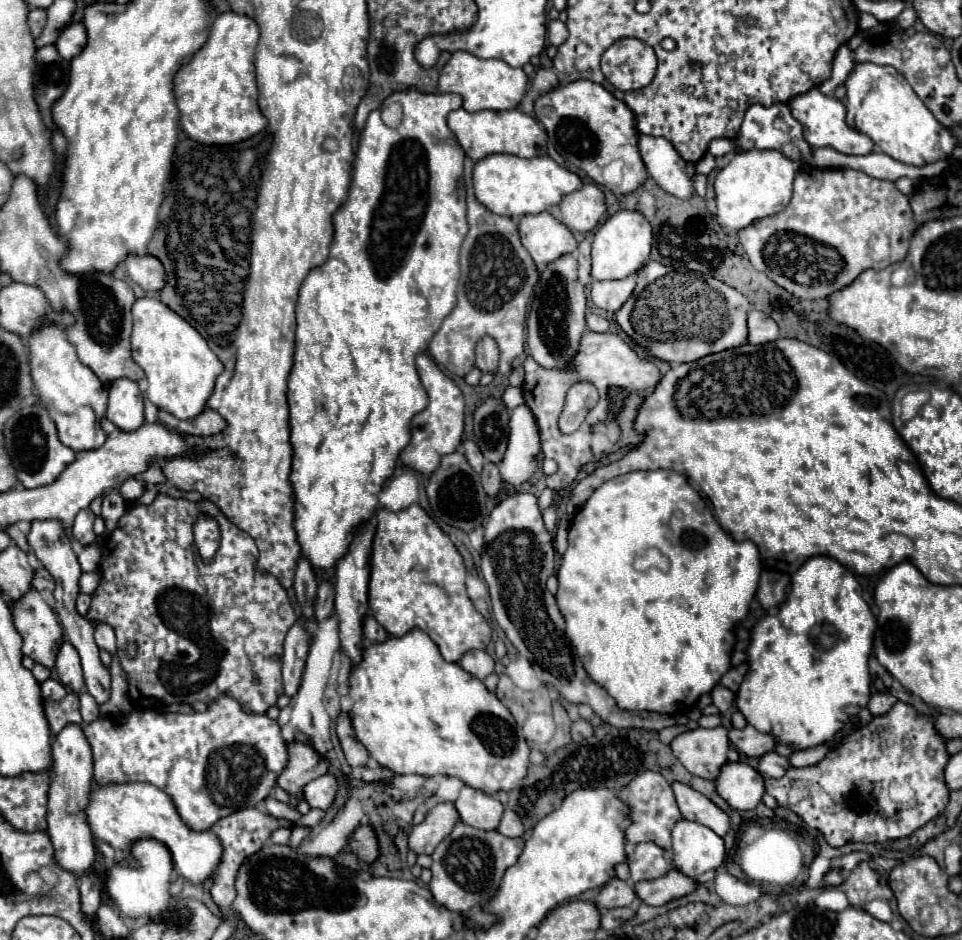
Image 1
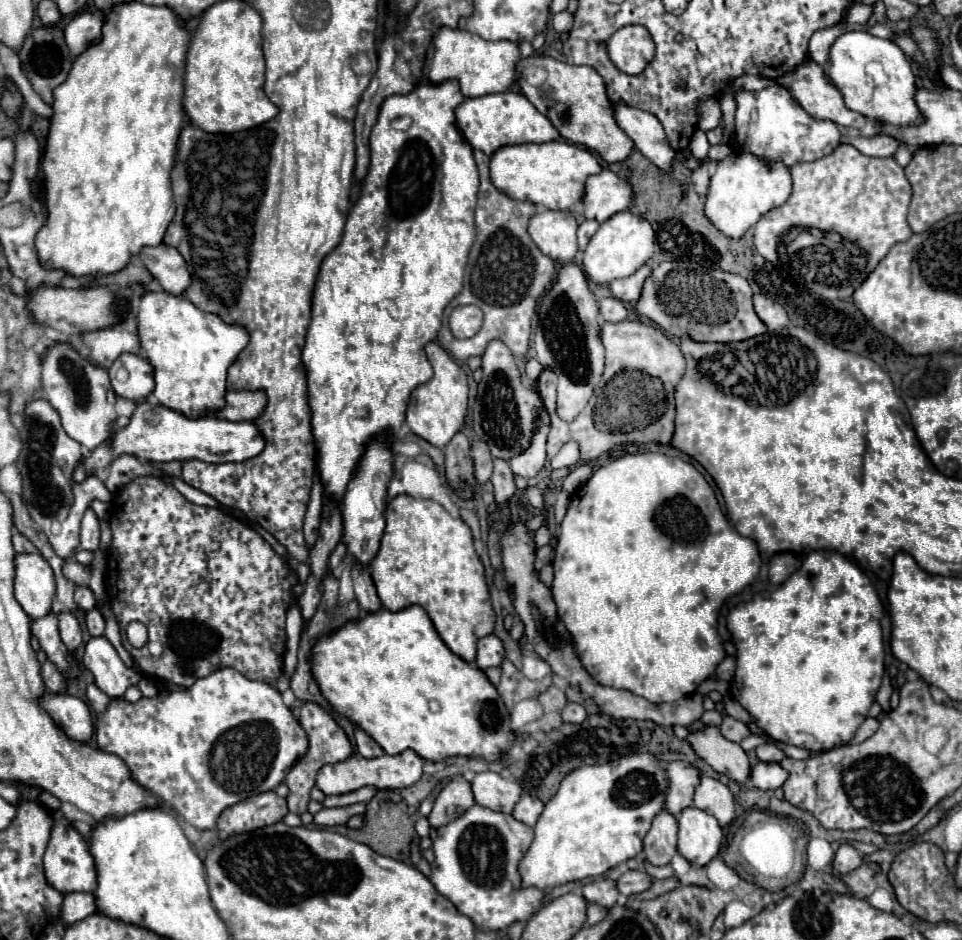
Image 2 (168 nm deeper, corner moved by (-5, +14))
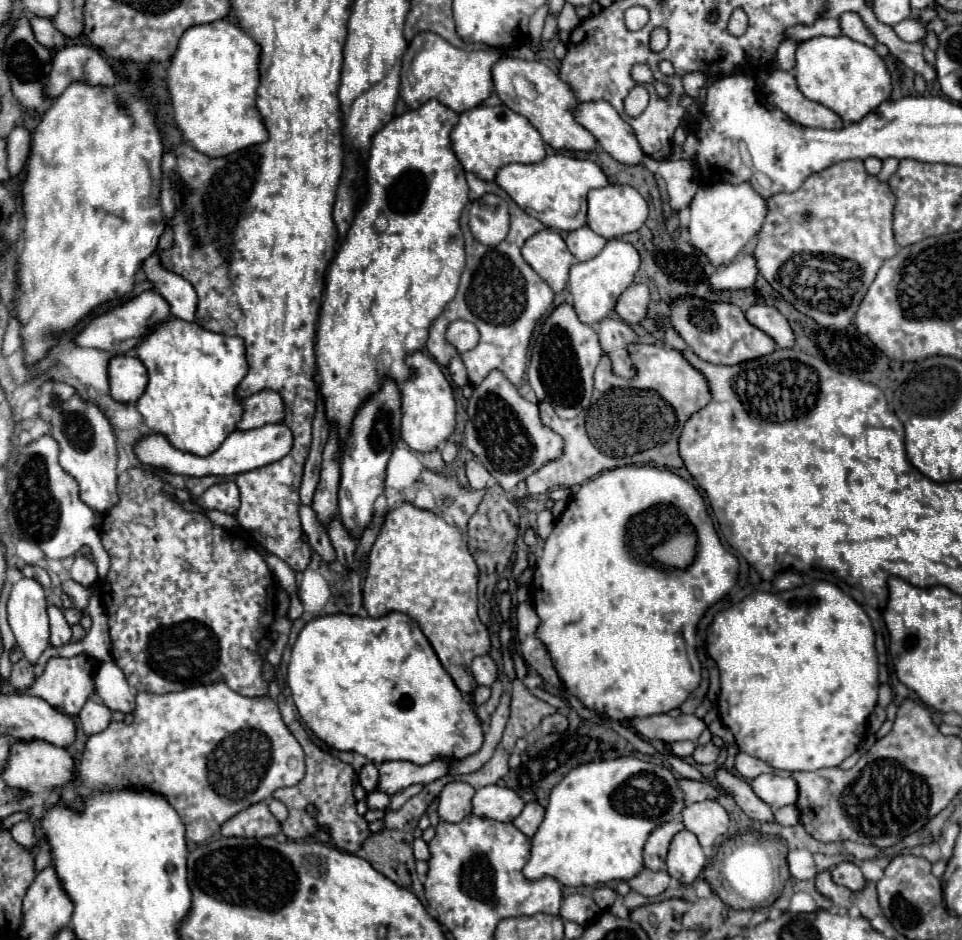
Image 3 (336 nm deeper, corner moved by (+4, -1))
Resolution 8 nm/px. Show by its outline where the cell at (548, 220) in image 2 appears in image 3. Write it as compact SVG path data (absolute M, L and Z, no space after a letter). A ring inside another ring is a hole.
M541 230L525 240L525 262L551 286L553 292L561 292L569 278L569 268L577 262L569 252L565 240L555 230Z

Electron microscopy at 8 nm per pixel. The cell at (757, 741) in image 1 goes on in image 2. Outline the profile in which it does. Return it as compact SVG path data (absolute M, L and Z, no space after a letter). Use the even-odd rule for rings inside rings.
M724 717L722 725L720 725L720 733L722 733L728 741L740 743L744 737L750 735L750 729L748 729L742 721L738 721L738 719L734 719L734 717Z

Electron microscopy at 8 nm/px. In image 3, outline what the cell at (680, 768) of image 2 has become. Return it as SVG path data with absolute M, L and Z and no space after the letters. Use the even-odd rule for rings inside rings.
M679 778L681 784L681 792L685 792L685 802L693 804L693 802L701 802L701 800L715 800L719 794L723 794L723 790L719 786L711 786L707 782L697 782L697 780L687 780L687 778Z

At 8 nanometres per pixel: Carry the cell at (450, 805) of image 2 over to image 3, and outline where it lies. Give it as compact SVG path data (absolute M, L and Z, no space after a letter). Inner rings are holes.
M451 782L439 794L437 814L443 822L461 822L471 814L471 798L475 788L465 782Z

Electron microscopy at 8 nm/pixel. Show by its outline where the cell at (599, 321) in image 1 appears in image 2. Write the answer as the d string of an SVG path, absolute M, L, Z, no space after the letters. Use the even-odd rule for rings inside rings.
M606 297L606 299L600 299L600 315L608 323L620 323L628 317L628 311L624 303L618 301L616 297Z

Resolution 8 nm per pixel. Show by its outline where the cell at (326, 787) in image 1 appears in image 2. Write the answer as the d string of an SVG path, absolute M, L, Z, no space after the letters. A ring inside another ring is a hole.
M406 749L406 751L398 753L396 757L394 755L382 755L382 757L374 757L374 759L350 757L348 761L342 761L342 763L324 765L318 771L316 787L324 795L350 793L350 791L356 791L356 789L360 789L364 785L374 785L378 789L400 789L400 787L414 785L422 775L422 767L424 767L424 759L418 753L414 753L412 749Z

